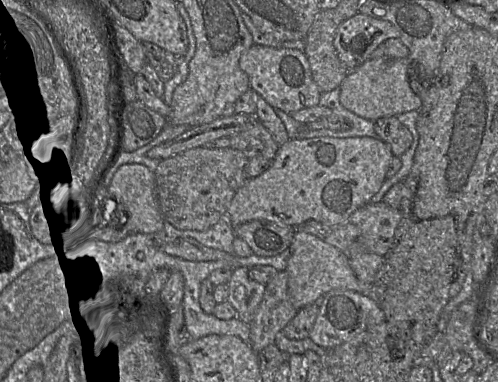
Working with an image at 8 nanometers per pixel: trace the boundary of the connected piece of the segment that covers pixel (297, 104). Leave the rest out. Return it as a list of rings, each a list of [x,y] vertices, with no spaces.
[[[253,44],[241,55],[239,67],[248,75],[250,88],[274,109],[289,114],[319,105],[321,91],[312,78],[310,64],[303,51]]]

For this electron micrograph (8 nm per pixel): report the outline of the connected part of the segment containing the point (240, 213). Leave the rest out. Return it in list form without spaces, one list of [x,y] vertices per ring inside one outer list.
[[[368,136],[289,139],[280,145],[270,167],[259,176],[247,179],[236,192],[227,209],[231,225],[234,228],[252,220],[271,221],[287,226],[298,226],[308,220],[325,225],[343,223],[379,191],[393,156],[389,144]]]

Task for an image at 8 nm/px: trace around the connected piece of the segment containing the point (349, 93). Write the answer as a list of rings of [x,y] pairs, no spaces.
[[[408,57],[368,59],[362,65],[347,73],[339,86],[340,103],[354,114],[373,122],[382,117],[419,110],[422,102],[410,87],[409,66],[410,60]]]

